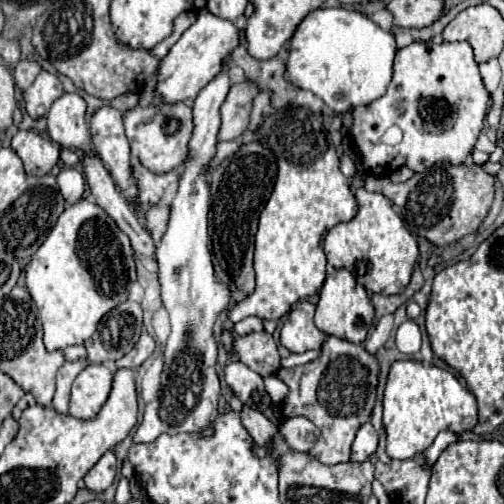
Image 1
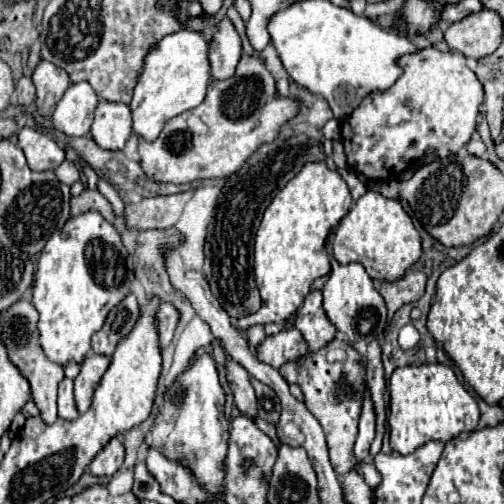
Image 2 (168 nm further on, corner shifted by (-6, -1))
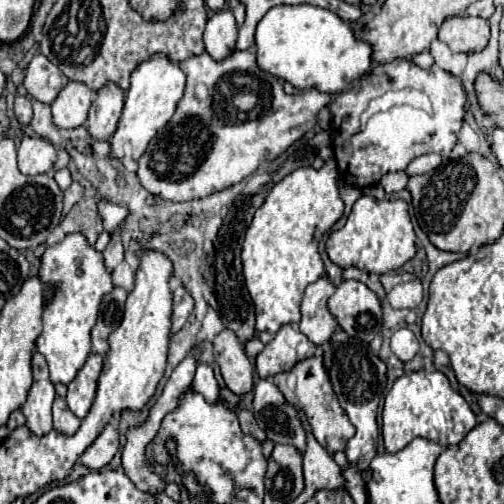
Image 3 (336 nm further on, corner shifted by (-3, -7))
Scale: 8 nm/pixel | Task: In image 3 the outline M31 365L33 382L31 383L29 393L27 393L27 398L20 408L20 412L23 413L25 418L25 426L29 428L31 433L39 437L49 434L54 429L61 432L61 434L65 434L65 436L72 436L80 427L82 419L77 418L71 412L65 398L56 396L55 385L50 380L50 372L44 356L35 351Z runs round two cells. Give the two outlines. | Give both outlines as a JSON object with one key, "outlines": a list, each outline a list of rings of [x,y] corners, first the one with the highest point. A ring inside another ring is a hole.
{"outlines":[[[[35,351],[31,365],[33,382],[20,412],[30,432],[42,437],[54,430],[52,405],[56,398],[55,385],[50,380],[48,364],[42,354]]],[[[56,396],[52,405],[52,421],[55,430],[58,430],[61,434],[65,434],[65,436],[72,436],[80,427],[82,419],[77,418],[71,412],[65,398]]]]}

